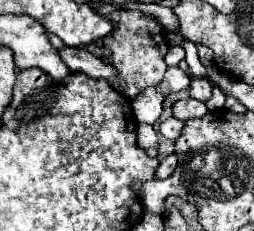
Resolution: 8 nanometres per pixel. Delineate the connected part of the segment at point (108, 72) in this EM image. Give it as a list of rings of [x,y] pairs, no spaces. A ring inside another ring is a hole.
[[[61,47],[59,55],[63,59],[63,63],[73,71],[81,71],[93,79],[105,79],[109,81],[115,89],[117,89],[117,73],[111,65],[101,63],[101,59],[93,57],[87,49],[79,49],[79,47]]]

